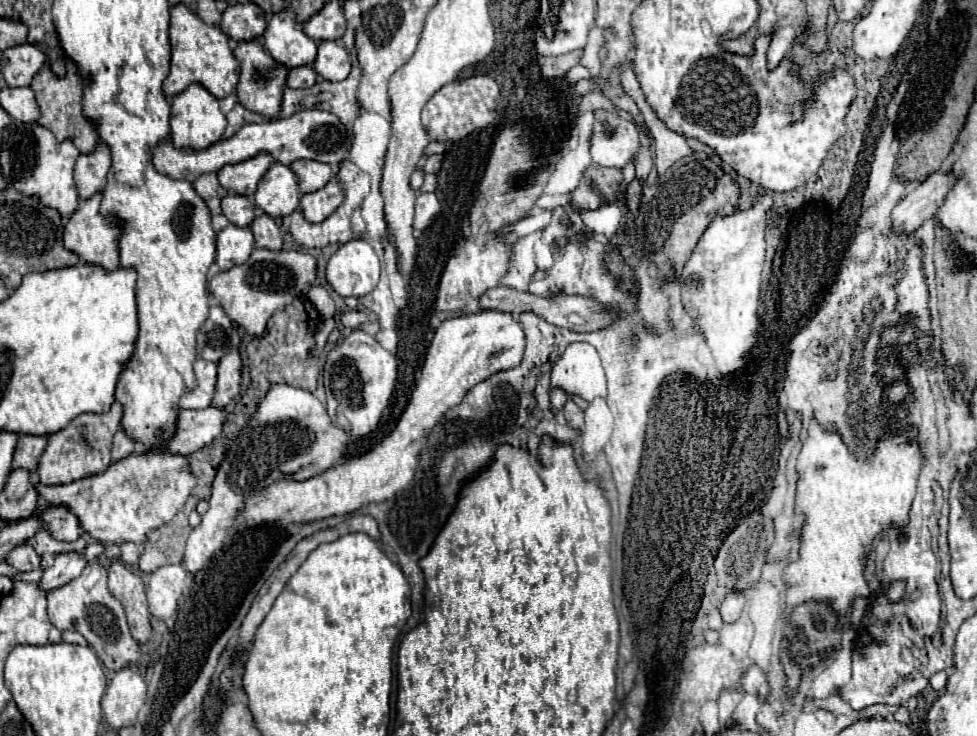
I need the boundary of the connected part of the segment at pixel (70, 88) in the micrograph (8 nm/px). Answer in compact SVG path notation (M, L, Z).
M44 64L42 70L36 74L36 78L32 82L32 90L34 90L38 106L42 110L42 118L38 120L38 124L42 124L50 132L54 132L54 136L58 138L58 142L70 138L78 146L78 150L82 154L88 154L88 152L94 150L94 146L96 146L96 142L100 138L98 138L98 132L96 132L96 124L82 114L84 86L86 86L86 78L82 74L78 74L76 64L70 64L66 76L62 76L62 78L54 76L54 72L50 70L50 66Z

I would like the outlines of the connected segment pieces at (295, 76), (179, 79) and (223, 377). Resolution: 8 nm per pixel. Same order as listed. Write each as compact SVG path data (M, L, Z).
M298 66L292 68L288 74L288 86L290 88L310 88L314 86L314 68L312 66Z
M182 4L170 10L170 50L170 74L162 86L168 100L186 90L190 84L202 84L218 100L234 92L240 76L240 64L230 50L228 36L218 26L204 24Z
M232 348L220 362L218 362L218 382L212 406L228 406L240 394L240 380L242 380L242 358L240 350Z

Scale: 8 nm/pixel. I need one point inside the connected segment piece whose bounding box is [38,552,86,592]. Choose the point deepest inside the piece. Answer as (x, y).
(66, 567)

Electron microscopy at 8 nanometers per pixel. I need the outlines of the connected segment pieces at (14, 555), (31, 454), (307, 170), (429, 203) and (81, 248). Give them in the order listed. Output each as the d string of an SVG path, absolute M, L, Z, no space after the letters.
M16 546L8 556L6 560L16 568L16 570L38 570L40 568L40 556L36 554L36 550L32 546Z
M22 434L18 440L18 448L14 452L14 462L12 468L24 468L34 472L38 466L38 460L46 448L48 438L46 436L30 436L30 434Z
M298 160L298 162L292 162L290 166L292 166L292 170L298 176L298 188L300 188L302 194L320 190L334 176L332 166L330 164L324 164L324 162Z
M418 194L416 196L416 214L414 214L414 228L426 230L436 218L440 216L440 202L436 194Z
M96 192L92 198L82 200L78 210L70 216L64 228L64 246L72 252L76 252L84 262L100 264L106 270L116 270L120 266L118 256L118 238L122 234L122 220L114 214L102 214L100 212L100 200L102 192Z

